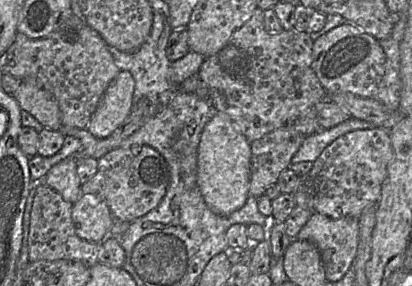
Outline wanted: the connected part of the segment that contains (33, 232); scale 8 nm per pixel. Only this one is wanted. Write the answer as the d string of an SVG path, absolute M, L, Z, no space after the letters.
M39 182L35 188L35 198L30 216L28 253L30 262L76 260L87 267L99 263L98 254L101 243L90 242L77 236L72 222L72 205L54 189Z

